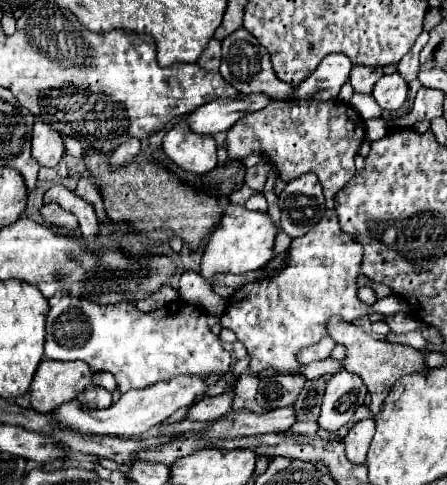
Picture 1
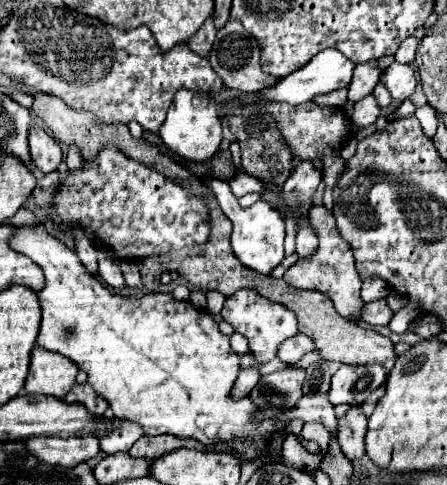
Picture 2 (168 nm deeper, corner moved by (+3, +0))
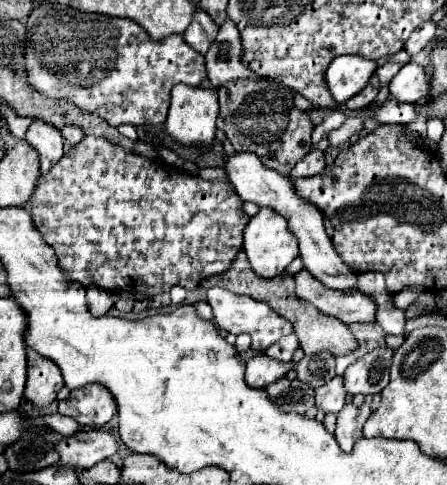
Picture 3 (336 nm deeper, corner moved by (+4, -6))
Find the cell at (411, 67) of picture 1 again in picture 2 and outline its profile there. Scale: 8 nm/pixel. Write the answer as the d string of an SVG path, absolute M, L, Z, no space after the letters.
M417 30L413 36L409 36L409 40L405 40L401 44L401 48L395 52L395 60L399 64L411 64L413 58L415 58L415 50L417 50L417 44L421 42L421 38L425 36L425 30Z

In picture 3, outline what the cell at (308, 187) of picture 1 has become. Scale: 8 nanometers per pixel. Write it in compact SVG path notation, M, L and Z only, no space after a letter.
M314 148L310 150L292 170L292 178L306 178L306 176L316 176L320 172L324 172L326 162L324 162L324 154L322 150Z

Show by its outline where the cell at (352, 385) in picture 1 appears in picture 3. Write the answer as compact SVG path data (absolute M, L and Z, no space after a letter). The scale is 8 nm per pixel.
M388 346L374 348L366 356L356 360L352 366L348 366L344 374L348 396L356 394L370 396L382 392L390 380L392 354L394 350Z

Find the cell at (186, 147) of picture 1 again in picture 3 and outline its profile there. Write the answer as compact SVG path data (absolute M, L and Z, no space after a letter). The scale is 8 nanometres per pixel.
M176 84L172 88L166 130L174 140L182 144L210 144L216 132L216 118L218 118L218 94L214 88L186 84Z

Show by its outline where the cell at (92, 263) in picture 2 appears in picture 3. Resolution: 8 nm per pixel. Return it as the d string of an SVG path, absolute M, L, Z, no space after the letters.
M98 286L86 288L86 304L88 304L88 308L92 310L94 316L108 314L108 310L114 306L114 302L116 302L116 298L114 298L112 292L102 290Z

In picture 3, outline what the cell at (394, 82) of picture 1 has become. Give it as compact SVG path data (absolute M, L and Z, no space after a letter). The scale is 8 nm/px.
M408 62L390 82L390 94L402 102L416 104L430 92L430 78L426 78L426 68Z

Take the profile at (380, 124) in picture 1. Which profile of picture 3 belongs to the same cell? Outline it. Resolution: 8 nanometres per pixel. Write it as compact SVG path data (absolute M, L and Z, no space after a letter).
M386 62L384 66L380 66L378 72L376 72L376 76L380 78L380 84L388 84L388 82L398 74L398 70L400 70L402 66L404 66L404 64L400 64L400 62Z

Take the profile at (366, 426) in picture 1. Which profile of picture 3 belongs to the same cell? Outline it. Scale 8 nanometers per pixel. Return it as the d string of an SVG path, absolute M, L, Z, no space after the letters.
M346 402L346 406L338 412L338 422L336 422L336 440L344 450L352 450L354 442L362 438L362 426L368 420L372 408L368 404L354 406L352 402Z

